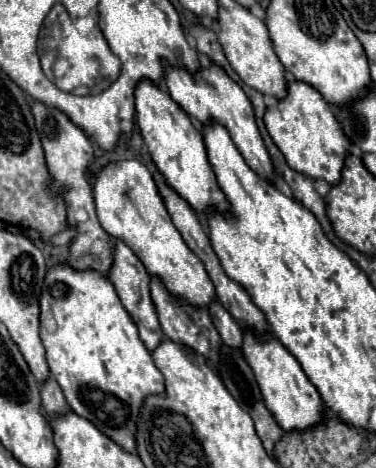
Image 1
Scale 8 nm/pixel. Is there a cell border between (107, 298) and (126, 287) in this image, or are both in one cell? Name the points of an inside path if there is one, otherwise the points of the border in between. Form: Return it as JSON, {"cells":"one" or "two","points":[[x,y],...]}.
{"cells":"two","points":[[106,275],[113,283],[123,308],[127,310],[135,326],[137,326],[143,344],[150,351]]}

